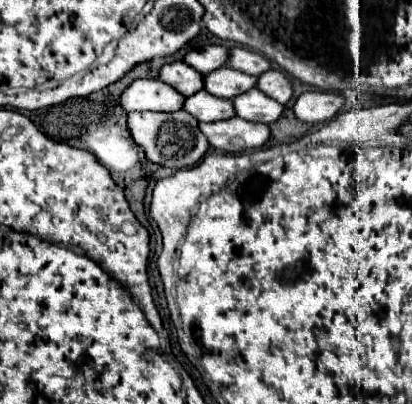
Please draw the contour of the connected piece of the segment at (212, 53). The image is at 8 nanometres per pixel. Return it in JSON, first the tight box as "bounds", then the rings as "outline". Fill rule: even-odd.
{"bounds":[184,45,230,75],"outline":[[[206,45],[204,49],[196,49],[196,51],[190,51],[186,53],[184,61],[194,67],[196,71],[200,71],[202,75],[218,69],[218,67],[224,67],[228,63],[228,55],[230,55],[230,49],[228,47],[222,47],[222,45]]]}

